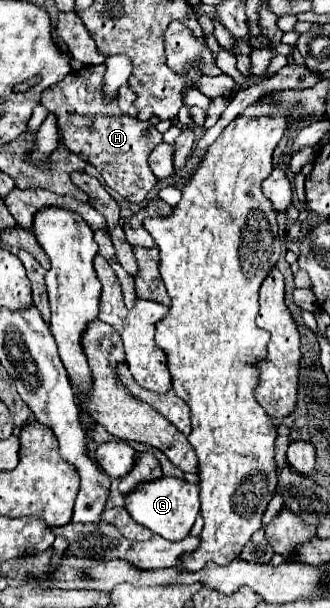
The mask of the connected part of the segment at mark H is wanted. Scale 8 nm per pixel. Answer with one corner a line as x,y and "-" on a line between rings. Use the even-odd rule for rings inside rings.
105,64
83,66
81,70
67,74
67,78
57,86
47,88
41,94
41,104
57,116
59,136
67,150
91,162
101,172
105,184
125,200
141,204
157,184
147,158
151,150
161,144
161,132
157,132
151,122
141,122
123,114
117,106
117,98
105,100
103,74

